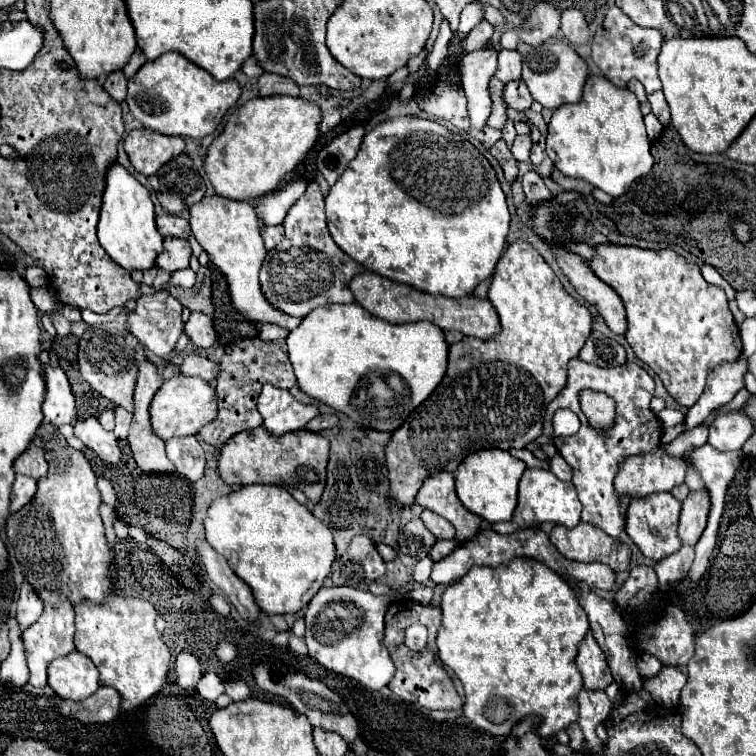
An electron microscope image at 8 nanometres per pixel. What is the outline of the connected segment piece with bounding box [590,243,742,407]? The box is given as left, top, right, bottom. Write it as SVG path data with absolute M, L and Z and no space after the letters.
M594 245L590 267L622 299L628 313L626 341L636 357L664 383L668 393L684 407L692 407L704 391L708 373L742 353L740 331L720 287L704 281L700 267L672 249L648 251L628 245Z

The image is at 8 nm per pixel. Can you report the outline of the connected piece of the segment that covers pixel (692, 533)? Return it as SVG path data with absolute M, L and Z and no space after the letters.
M690 491L688 497L682 501L682 513L680 513L680 527L678 533L682 537L682 543L694 545L702 531L706 529L710 513L710 501L708 501L708 491Z

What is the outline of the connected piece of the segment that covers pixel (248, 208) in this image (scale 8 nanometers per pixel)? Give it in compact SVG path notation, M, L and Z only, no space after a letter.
M206 195L204 201L198 201L196 205L188 207L188 219L192 225L192 235L210 255L210 261L224 273L230 287L232 305L236 307L238 313L242 313L250 321L276 323L290 331L296 329L296 325L300 325L302 321L300 317L290 317L274 309L268 301L264 301L258 283L258 271L266 257L266 249L260 237L260 223L256 221L254 207L248 201L234 201L220 195Z

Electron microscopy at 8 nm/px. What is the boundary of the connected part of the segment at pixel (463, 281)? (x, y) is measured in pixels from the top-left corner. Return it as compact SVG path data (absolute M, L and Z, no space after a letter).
M392 117L364 137L358 157L326 195L326 217L332 239L356 263L442 297L464 297L492 275L504 253L510 223L504 191L488 159L464 137L420 117Z

